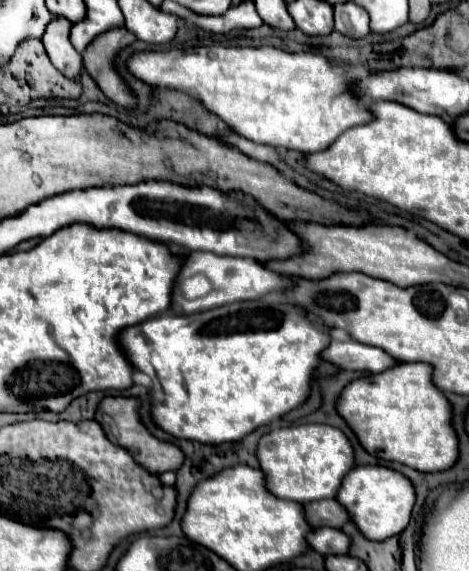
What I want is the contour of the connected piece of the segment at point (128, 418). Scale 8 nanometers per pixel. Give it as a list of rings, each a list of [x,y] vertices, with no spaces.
[[[104,397],[100,403],[98,403],[98,409],[96,409],[96,415],[94,415],[94,421],[98,421],[106,433],[106,437],[116,443],[118,447],[126,449],[134,461],[146,469],[148,473],[152,475],[160,475],[164,471],[176,471],[180,469],[182,461],[184,461],[184,455],[182,451],[172,445],[172,443],[164,443],[164,441],[158,441],[154,439],[148,429],[140,423],[138,419],[138,401],[132,399],[132,397]]]

